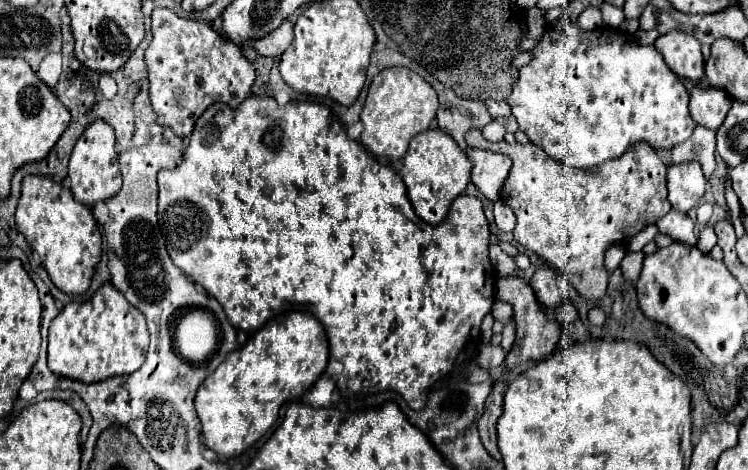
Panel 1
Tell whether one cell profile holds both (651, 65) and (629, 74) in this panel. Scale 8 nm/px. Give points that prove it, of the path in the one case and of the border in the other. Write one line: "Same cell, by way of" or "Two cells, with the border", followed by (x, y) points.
Same cell, by way of (640, 70)

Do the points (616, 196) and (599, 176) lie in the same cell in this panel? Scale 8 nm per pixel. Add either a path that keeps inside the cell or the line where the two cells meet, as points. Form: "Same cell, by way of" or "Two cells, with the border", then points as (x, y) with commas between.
Same cell, by way of (608, 186)

